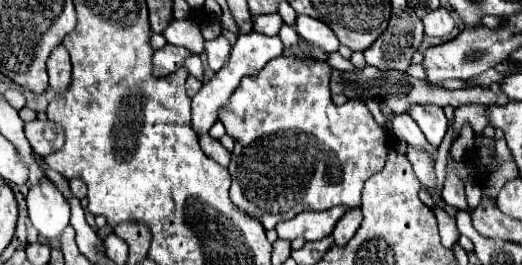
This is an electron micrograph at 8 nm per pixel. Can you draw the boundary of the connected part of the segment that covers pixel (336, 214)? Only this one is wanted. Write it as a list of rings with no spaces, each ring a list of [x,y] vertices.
[[[333,207],[331,211],[325,211],[325,213],[303,213],[303,215],[297,215],[295,219],[279,223],[275,231],[279,239],[287,239],[287,241],[293,241],[297,237],[303,237],[305,241],[319,241],[333,233],[337,221],[347,211],[349,211],[347,207]]]

